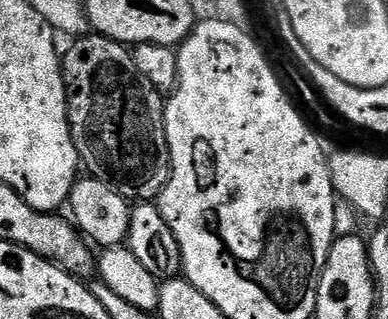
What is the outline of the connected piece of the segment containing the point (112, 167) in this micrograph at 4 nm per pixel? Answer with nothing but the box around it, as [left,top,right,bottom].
[61,34,169,202]

